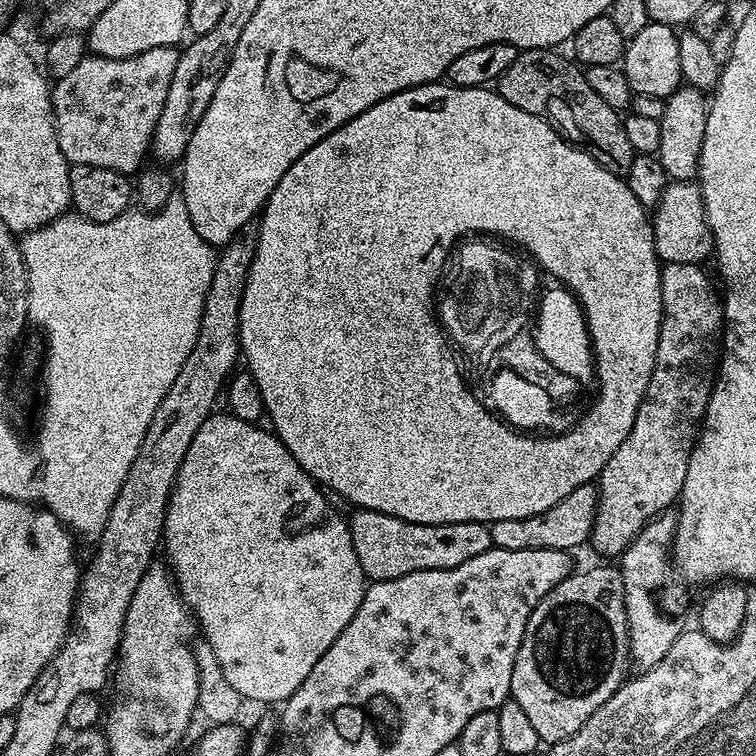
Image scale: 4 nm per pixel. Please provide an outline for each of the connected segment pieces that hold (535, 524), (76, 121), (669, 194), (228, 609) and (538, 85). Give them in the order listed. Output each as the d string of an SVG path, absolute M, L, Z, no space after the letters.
M595 483L578 486L578 490L570 490L562 502L550 506L542 514L534 514L530 518L502 518L488 524L493 548L502 550L562 550L568 552L579 544L587 545L592 535L592 527L596 518L598 488Z
M158 46L154 50L146 50L142 54L134 54L130 58L102 58L101 56L89 54L85 56L82 62L78 62L78 67L71 74L59 77L51 89L52 111L56 121L58 146L62 150L64 157L68 160L69 165L85 164L86 166L102 166L115 172L125 174L135 173L141 167L140 159L143 158L144 152L146 156L146 153L149 151L152 143L152 132L156 129L156 123L162 114L162 106L166 102L166 90L170 90L170 78L174 78L174 66L178 66L179 57L180 52L175 47L167 48L166 46Z
M690 180L669 182L660 196L660 201L656 204L651 221L656 252L664 264L686 262L703 265L704 259L707 256L709 259L713 255L714 241L706 218L699 183Z
M224 410L213 411L212 415L206 418L206 422L198 426L198 434L194 434L194 442L190 442L186 458L182 458L176 485L172 487L172 497L168 499L162 548L163 551L168 551L166 563L180 590L180 597L195 616L202 639L210 642L214 658L218 658L218 666L222 666L222 674L226 674L230 686L234 686L234 690L238 690L238 694L243 696L245 701L257 700L260 704L279 705L289 700L294 690L298 690L298 686L306 682L306 674L314 670L314 662L318 662L318 658L322 658L322 654L330 650L338 634L342 634L342 630L350 626L350 618L354 618L354 614L358 614L358 606L362 606L366 577L358 562L358 554L354 554L354 542L350 538L348 520L332 509L331 502L320 493L323 492L321 485L304 473L302 466L298 466L298 462L276 437L276 433L267 427L260 427L259 423L242 422L242 418Z
M547 48L521 51L514 62L510 62L510 70L506 70L506 74L499 78L500 96L506 98L506 102L518 106L518 110L526 110L526 114L542 118L568 143L589 152L594 162L606 166L606 170L616 176L627 177L637 152L626 138L621 113L606 106L606 102L602 102L602 98L594 94L590 82L586 82L584 72L571 59L563 60L558 53L559 51Z

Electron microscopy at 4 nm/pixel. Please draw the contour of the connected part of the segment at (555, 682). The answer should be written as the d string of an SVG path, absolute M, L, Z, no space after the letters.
M619 567L588 568L585 572L576 570L558 586L554 586L554 590L550 590L550 594L546 594L546 598L542 598L542 602L538 602L538 606L530 614L530 618L526 622L526 634L522 638L522 646L518 646L518 654L514 658L514 674L510 678L510 698L514 702L518 702L518 706L522 706L522 711L527 714L530 723L533 724L534 730L538 733L538 738L545 745L551 746L570 738L578 730L582 730L586 718L590 718L590 714L594 714L594 710L601 708L618 691L620 685L626 679L624 671L629 671L629 668L626 594L622 586L622 574Z

